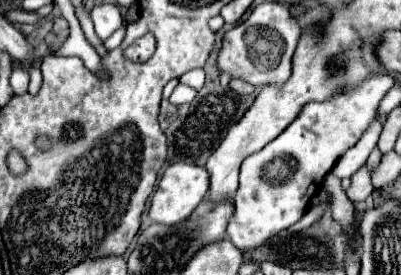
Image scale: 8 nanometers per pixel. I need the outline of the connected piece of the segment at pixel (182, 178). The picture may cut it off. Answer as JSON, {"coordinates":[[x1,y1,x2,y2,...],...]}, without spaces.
{"coordinates":[[178,162,178,164,170,164,166,168,166,172,162,174,160,182,158,182,158,188,152,196,152,202,150,202,150,210,148,210,148,216,152,222,156,224,164,224,164,226,174,226,174,224,180,224,182,220,186,220,194,208,204,200,208,192,208,172,206,168,202,166,192,166,192,164,184,164,184,162]]}

